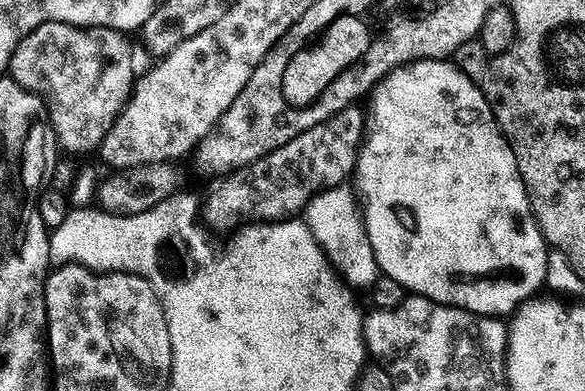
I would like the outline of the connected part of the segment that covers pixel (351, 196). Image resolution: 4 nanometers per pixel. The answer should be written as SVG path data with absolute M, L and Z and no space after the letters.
M347 184L335 185L316 193L302 210L314 239L321 245L333 268L348 286L356 291L371 290L372 284L381 277L374 250L364 230L364 214L357 194Z

